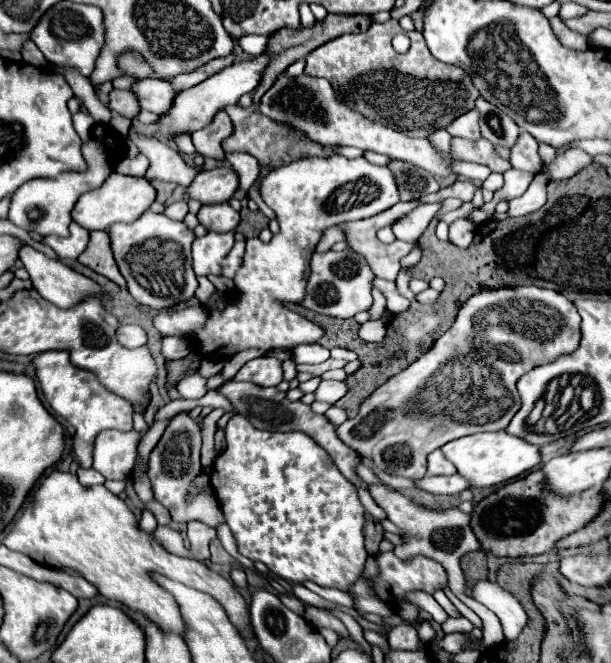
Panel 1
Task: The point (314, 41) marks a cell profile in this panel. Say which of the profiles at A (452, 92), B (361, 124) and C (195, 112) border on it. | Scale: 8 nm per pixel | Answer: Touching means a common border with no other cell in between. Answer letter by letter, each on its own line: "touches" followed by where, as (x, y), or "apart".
A: touches (338, 37)
B: touches (269, 88)
C: touches (263, 70)

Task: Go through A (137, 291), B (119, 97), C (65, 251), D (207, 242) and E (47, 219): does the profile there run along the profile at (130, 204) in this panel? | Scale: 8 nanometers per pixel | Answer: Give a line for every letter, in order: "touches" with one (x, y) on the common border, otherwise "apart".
A: touches (130, 221)
B: apart
C: touches (81, 225)
D: apart
E: touches (88, 191)

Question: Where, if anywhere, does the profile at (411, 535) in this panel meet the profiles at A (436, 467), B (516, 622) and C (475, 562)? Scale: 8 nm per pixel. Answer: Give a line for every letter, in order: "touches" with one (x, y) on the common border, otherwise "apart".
A: apart
B: touches (490, 611)
C: touches (461, 566)

